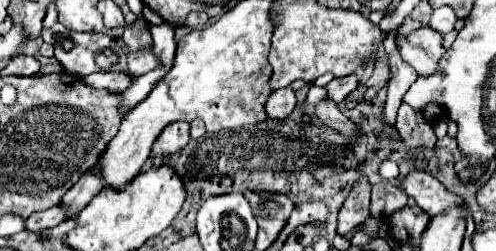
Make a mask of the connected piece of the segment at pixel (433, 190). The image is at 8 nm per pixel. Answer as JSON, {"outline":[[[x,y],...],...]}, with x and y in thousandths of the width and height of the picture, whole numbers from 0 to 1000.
{"outline":[[[831,673],[819,705],[806,713],[802,745],[835,785],[843,821],[869,865],[903,825],[940,821],[927,777],[899,761],[899,745],[859,681]]]}

